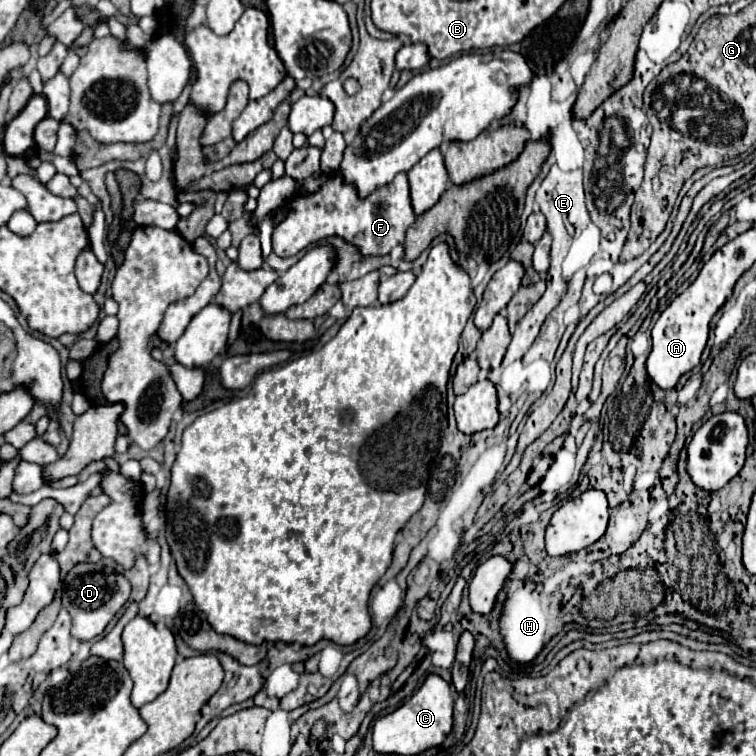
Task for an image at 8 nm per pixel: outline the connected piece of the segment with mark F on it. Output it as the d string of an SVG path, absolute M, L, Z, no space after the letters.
M398 174L394 182L384 188L378 188L366 200L360 200L354 186L346 186L342 178L328 176L328 180L320 186L320 190L312 196L292 198L286 206L286 218L276 226L272 236L272 248L280 258L294 256L304 250L308 244L318 242L328 236L342 236L356 246L364 256L372 254L388 254L394 246L404 242L406 230L414 224L416 214L410 202L408 178L406 174Z

